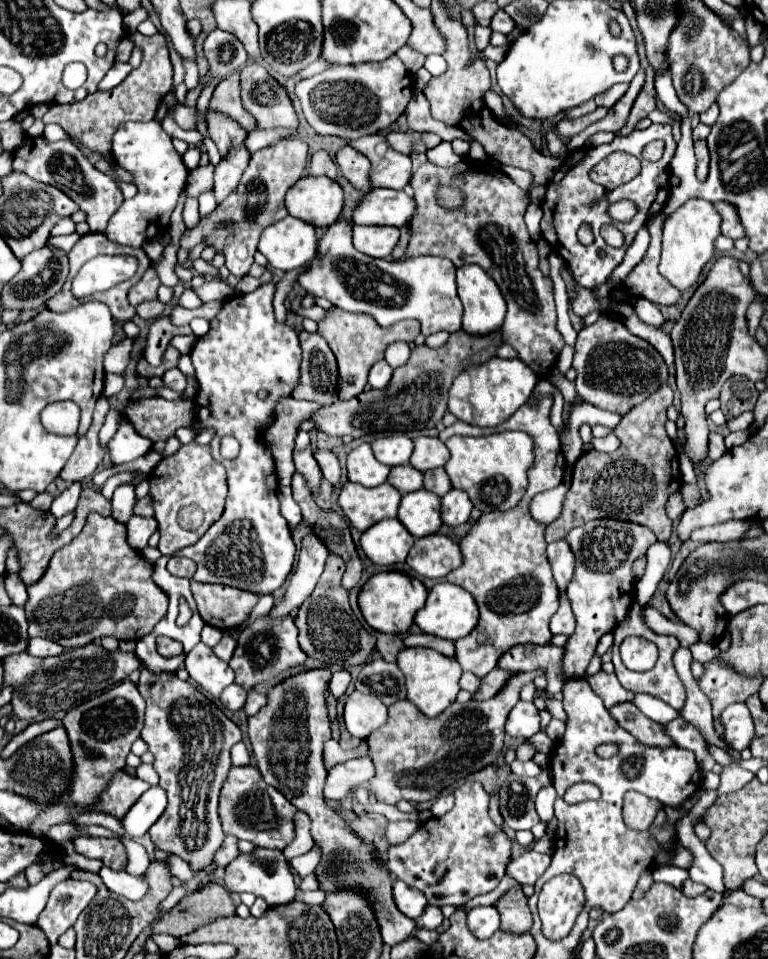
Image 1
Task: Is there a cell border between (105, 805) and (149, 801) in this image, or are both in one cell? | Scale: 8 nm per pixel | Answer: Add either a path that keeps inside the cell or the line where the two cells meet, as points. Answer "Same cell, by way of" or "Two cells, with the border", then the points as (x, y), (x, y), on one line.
Two cells, with the border (119, 819), (124, 817), (124, 814), (128, 812), (132, 804), (135, 804), (136, 800), (146, 790), (149, 790), (151, 785)

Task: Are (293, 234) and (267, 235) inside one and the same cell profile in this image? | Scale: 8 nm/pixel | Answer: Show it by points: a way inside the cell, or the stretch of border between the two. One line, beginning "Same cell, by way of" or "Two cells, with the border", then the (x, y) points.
Same cell, by way of (280, 240)

